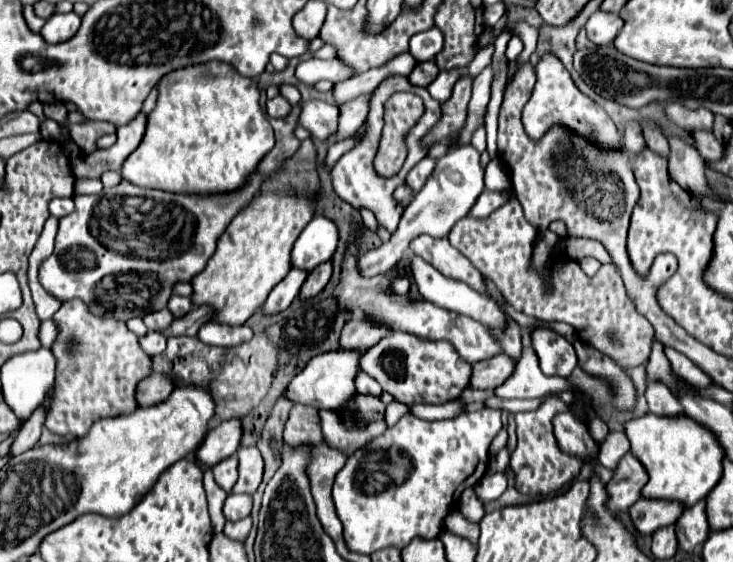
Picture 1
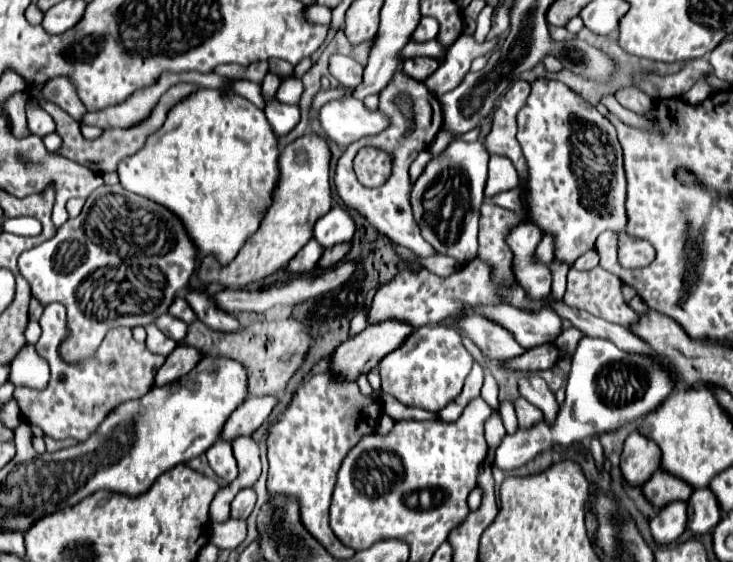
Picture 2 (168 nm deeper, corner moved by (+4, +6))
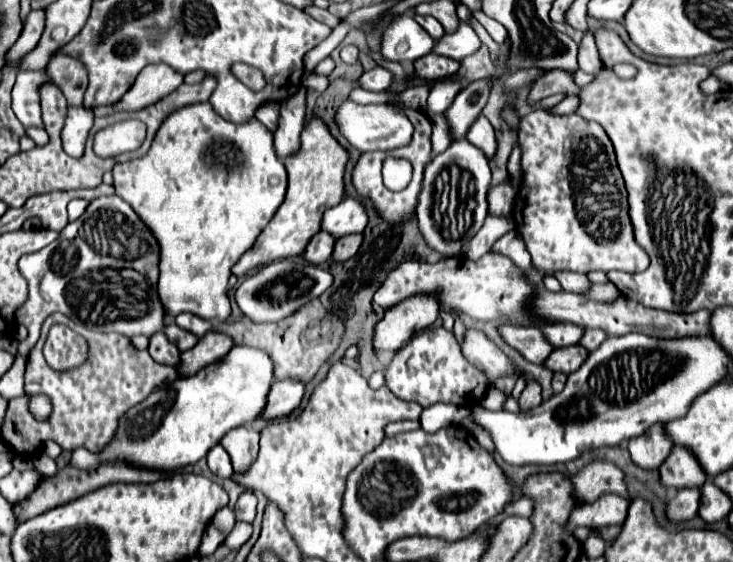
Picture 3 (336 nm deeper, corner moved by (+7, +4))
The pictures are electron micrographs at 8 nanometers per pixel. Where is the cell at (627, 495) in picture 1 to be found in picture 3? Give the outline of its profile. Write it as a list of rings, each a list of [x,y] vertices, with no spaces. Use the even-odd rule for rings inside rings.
[[[653,425],[649,431],[645,431],[645,435],[639,435],[637,439],[629,439],[629,455],[631,461],[645,469],[645,471],[653,471],[659,469],[661,463],[667,459],[667,455],[673,449],[671,439],[665,435],[663,425]]]

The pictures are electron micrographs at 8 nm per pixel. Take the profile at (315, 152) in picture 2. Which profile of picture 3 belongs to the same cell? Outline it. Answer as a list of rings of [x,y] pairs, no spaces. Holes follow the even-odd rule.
[[[311,119],[311,123],[301,133],[301,147],[297,153],[285,157],[285,169],[289,175],[289,187],[285,201],[261,231],[255,245],[243,253],[237,265],[233,265],[233,275],[243,277],[245,273],[269,265],[277,259],[301,255],[309,239],[321,229],[323,213],[329,207],[335,207],[343,199],[343,171],[347,163],[347,151],[329,135],[321,119]]]

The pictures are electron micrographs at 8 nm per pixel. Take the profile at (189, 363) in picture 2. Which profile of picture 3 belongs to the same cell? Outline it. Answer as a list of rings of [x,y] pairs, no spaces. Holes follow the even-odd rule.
[[[209,331],[207,335],[203,335],[199,339],[199,343],[181,353],[181,367],[177,367],[179,377],[181,375],[195,375],[197,371],[201,371],[201,367],[207,367],[209,363],[219,361],[223,355],[227,355],[227,351],[233,347],[235,343],[221,333],[213,333]]]

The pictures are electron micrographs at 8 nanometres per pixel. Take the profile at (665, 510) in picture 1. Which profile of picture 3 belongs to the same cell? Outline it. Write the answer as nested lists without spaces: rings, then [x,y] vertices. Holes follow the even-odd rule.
[[[675,447],[669,459],[665,459],[665,463],[659,467],[659,481],[665,487],[701,487],[705,479],[707,477],[701,471],[701,465],[685,447]]]

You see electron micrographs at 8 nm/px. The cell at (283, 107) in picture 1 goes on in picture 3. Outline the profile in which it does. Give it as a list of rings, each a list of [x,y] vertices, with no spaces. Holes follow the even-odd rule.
[[[305,89],[297,91],[293,97],[281,101],[279,111],[279,125],[273,131],[273,145],[277,155],[283,159],[299,149],[299,135],[303,129],[305,117]]]

